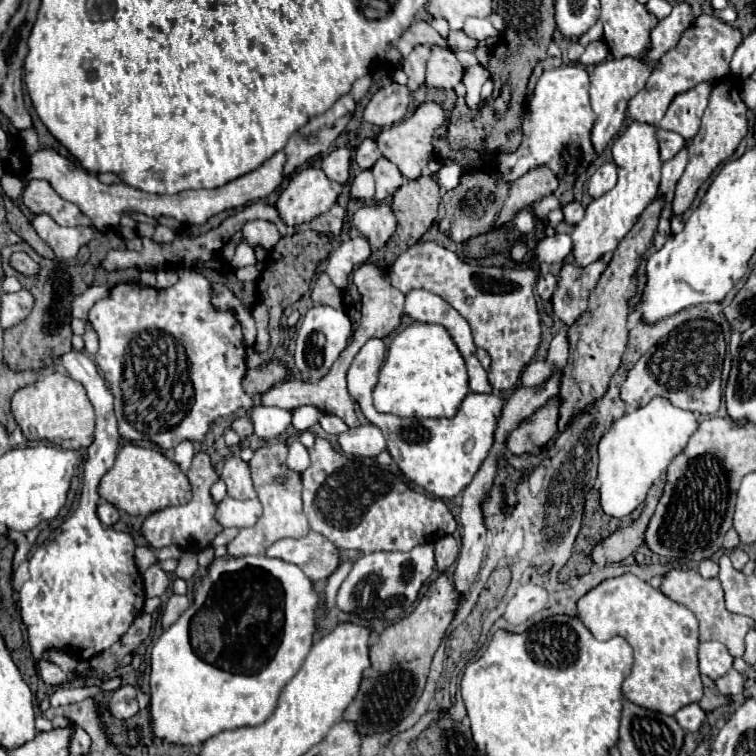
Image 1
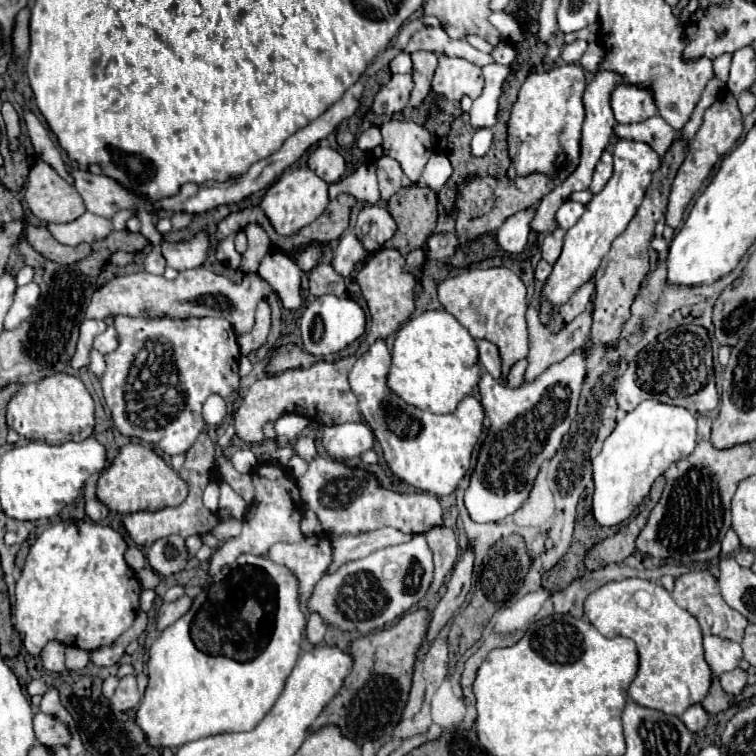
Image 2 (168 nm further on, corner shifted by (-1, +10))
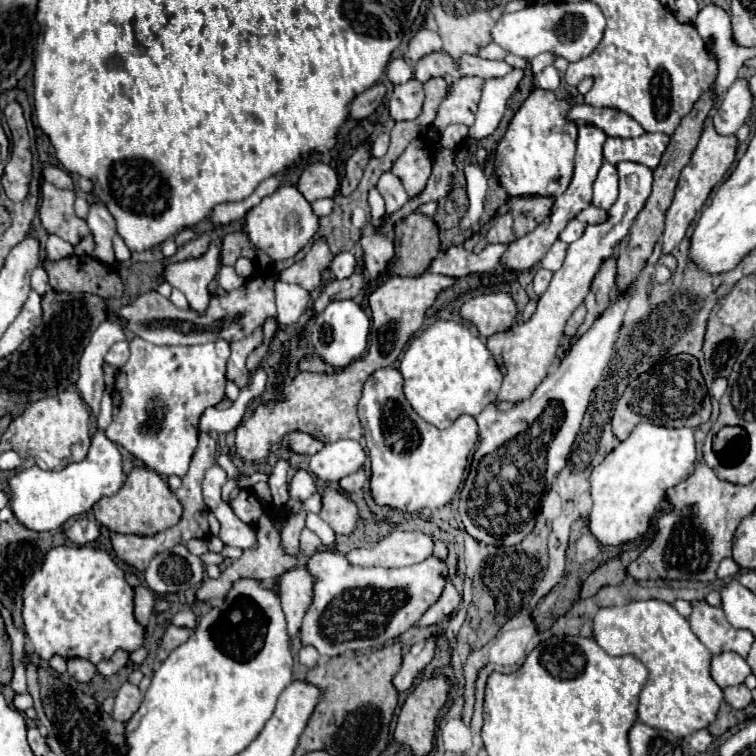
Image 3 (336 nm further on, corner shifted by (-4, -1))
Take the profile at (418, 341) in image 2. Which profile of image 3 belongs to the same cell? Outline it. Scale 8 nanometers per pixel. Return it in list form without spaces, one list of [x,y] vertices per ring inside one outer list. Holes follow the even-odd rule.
[[[437,320],[415,336],[399,364],[405,378],[405,396],[413,410],[437,428],[449,428],[459,416],[477,416],[485,406],[497,402],[503,374],[485,342],[465,324]]]

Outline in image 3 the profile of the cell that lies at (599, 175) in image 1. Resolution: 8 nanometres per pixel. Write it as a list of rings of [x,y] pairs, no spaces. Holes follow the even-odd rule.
[[[603,162],[595,182],[593,182],[593,206],[609,210],[617,200],[617,168]]]

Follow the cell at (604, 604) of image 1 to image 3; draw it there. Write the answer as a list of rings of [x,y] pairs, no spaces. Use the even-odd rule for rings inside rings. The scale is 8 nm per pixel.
[[[641,600],[627,606],[601,608],[593,628],[597,644],[609,656],[631,654],[647,666],[649,678],[639,700],[639,720],[643,724],[685,738],[707,728],[715,720],[723,690],[709,674],[713,654],[691,632],[689,622],[671,604],[661,600]]]

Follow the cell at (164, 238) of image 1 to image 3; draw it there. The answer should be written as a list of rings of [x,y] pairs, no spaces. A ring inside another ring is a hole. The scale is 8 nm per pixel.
[[[211,244],[201,258],[169,264],[165,270],[165,280],[187,296],[193,312],[205,314],[209,306],[207,284],[217,274],[217,264],[219,264],[219,252],[217,246]]]

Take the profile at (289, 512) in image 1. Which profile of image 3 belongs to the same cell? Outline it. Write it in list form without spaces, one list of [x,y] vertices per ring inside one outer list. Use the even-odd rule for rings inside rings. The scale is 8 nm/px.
[[[263,514],[261,520],[257,522],[257,540],[259,540],[259,546],[253,548],[253,550],[245,550],[243,556],[239,560],[235,560],[231,566],[227,566],[217,580],[213,580],[213,578],[203,580],[201,588],[195,592],[195,600],[205,602],[205,600],[211,600],[211,598],[225,598],[227,592],[233,588],[233,584],[241,578],[253,578],[253,580],[259,580],[259,582],[261,580],[275,580],[281,574],[285,574],[287,570],[295,568],[297,560],[293,556],[287,556],[285,550],[281,548],[279,530],[275,530],[275,526],[273,526],[273,516]]]

